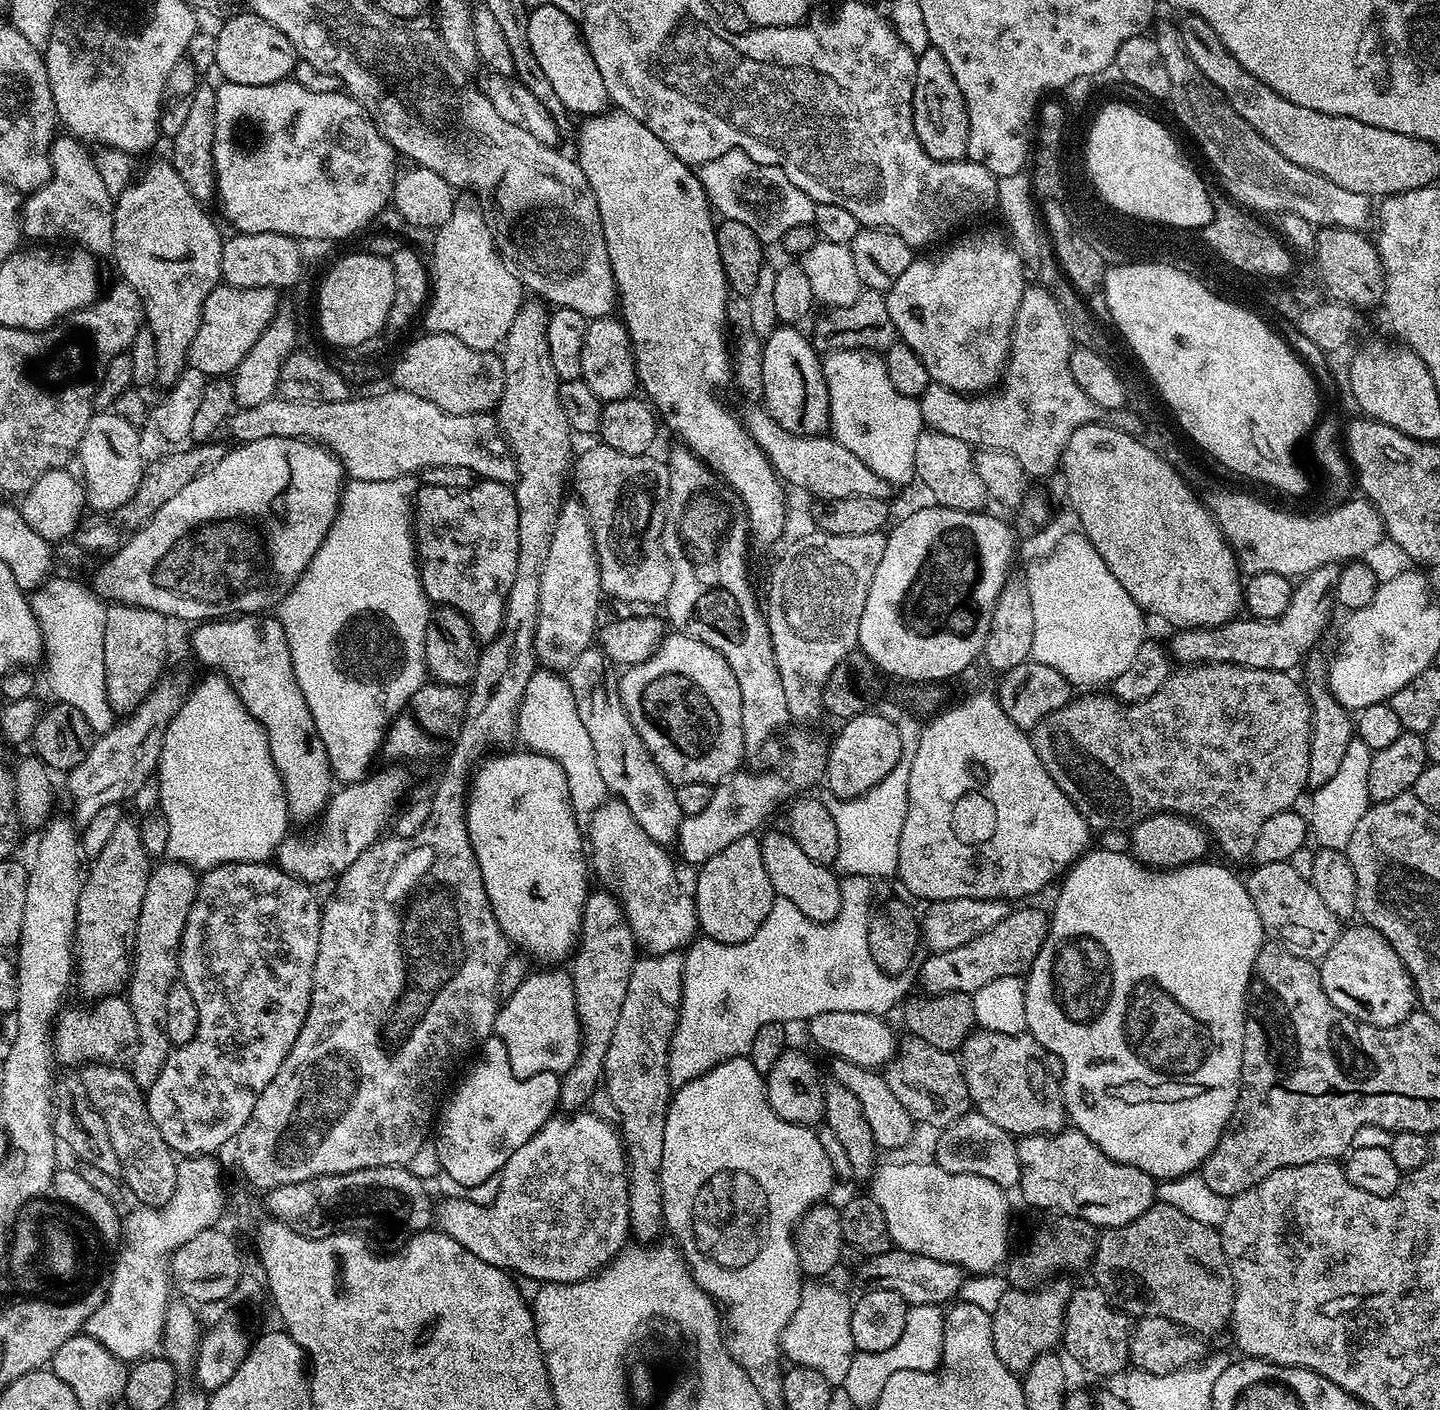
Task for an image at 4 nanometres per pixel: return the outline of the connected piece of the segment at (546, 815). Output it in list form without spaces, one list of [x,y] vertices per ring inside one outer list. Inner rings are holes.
[[[531,750],[517,756],[490,756],[481,759],[480,769],[478,764],[471,773],[466,797],[468,837],[482,870],[490,906],[504,935],[513,945],[521,944],[533,961],[567,961],[578,943],[584,902],[590,895],[590,864],[586,859],[586,840],[581,825],[568,800],[564,771],[556,761]]]

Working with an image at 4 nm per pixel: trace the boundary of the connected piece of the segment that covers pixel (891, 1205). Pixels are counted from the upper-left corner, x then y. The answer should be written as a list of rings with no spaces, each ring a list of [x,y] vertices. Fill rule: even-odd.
[[[928,1162],[928,1164],[883,1164],[881,1163],[870,1177],[870,1185],[872,1184],[870,1195],[874,1198],[874,1202],[878,1202],[878,1206],[882,1206],[882,1214],[886,1217],[890,1238],[897,1249],[918,1255],[928,1255],[930,1258],[942,1262],[956,1264],[968,1274],[992,1274],[999,1269],[996,1268],[999,1264],[1001,1267],[1005,1263],[1010,1252],[1010,1247],[1008,1248],[1008,1200],[1004,1197],[1007,1196],[1005,1189],[998,1187],[986,1178],[978,1178],[974,1174],[950,1174],[939,1168],[934,1162]]]

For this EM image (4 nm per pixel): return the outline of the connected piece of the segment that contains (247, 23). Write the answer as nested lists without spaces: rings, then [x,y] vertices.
[[[249,10],[232,16],[215,33],[214,68],[229,84],[262,86],[289,79],[297,71],[298,57],[290,40],[277,26]]]

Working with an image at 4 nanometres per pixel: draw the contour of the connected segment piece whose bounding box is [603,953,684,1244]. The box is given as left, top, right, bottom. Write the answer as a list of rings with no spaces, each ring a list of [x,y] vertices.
[[[679,953],[648,954],[636,960],[604,1063],[604,1087],[618,1122],[622,1124],[620,1133],[628,1158],[629,1231],[640,1244],[653,1243],[652,1240],[663,1229],[662,1145],[665,1116],[670,1111],[672,1096],[668,1072],[669,1046],[680,1011],[683,974],[684,959]]]

